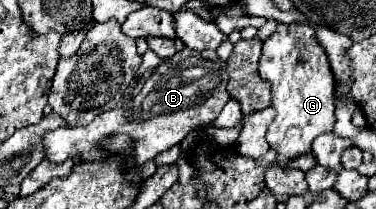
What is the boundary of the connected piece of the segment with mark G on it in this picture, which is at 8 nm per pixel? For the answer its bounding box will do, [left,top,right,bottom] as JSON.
[259,23,335,167]

